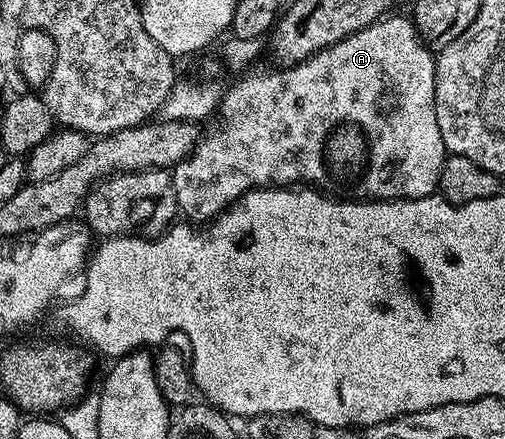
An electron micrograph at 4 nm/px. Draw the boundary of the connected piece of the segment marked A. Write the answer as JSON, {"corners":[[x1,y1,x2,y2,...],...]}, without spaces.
{"corners":[[386,16,372,22,367,28,339,40,326,50,312,54,307,60,298,62,296,66,265,70,262,74,246,73,233,87,224,91,219,115,221,114,221,130,213,130,198,141,197,149,189,157,172,167,173,195,177,201,178,211,186,214,193,224,205,224,228,210,238,202,248,190,259,190,262,186,288,186,290,188,316,188,322,192,346,190,346,195,357,200,388,200,391,198,428,198,438,193,439,172,443,172,443,164,447,151,443,144,443,136,439,132,439,120,435,120,435,72,437,59,434,51,417,37,417,30,408,17,393,18]]}

